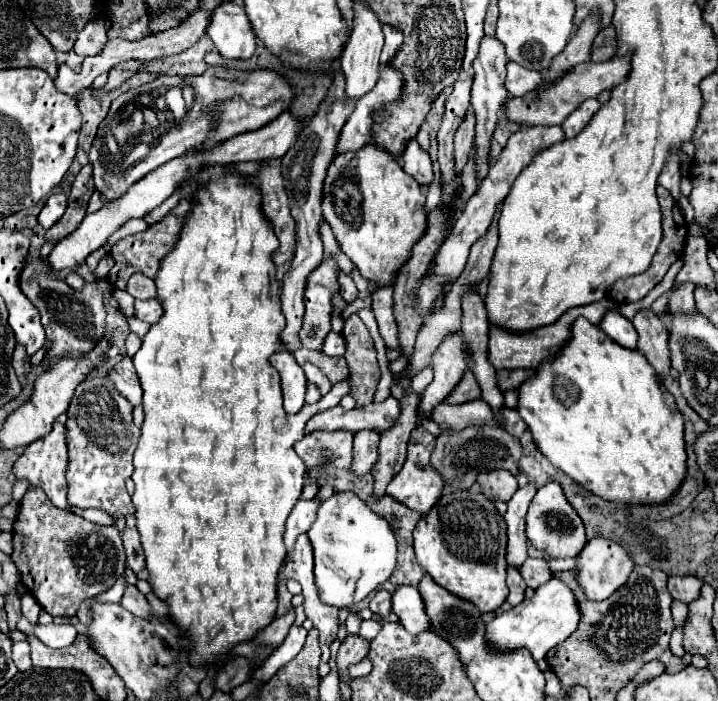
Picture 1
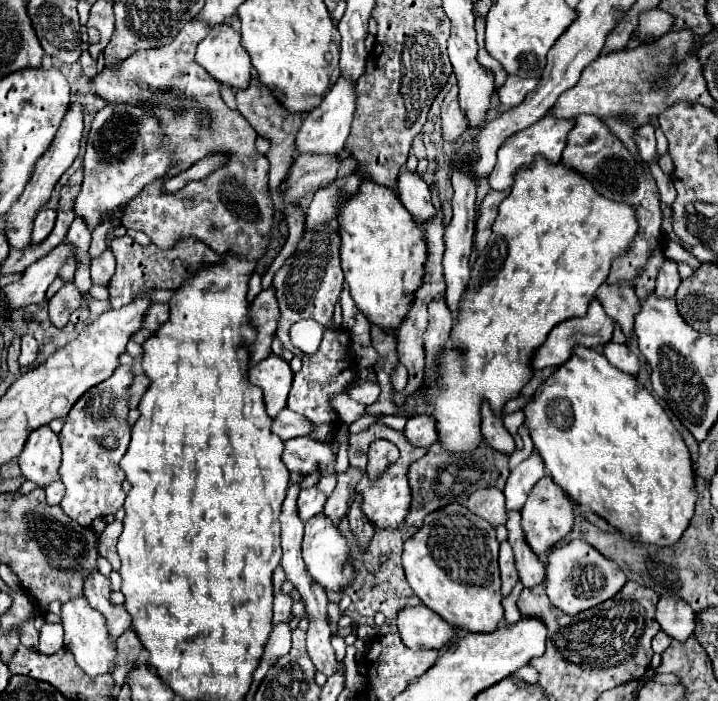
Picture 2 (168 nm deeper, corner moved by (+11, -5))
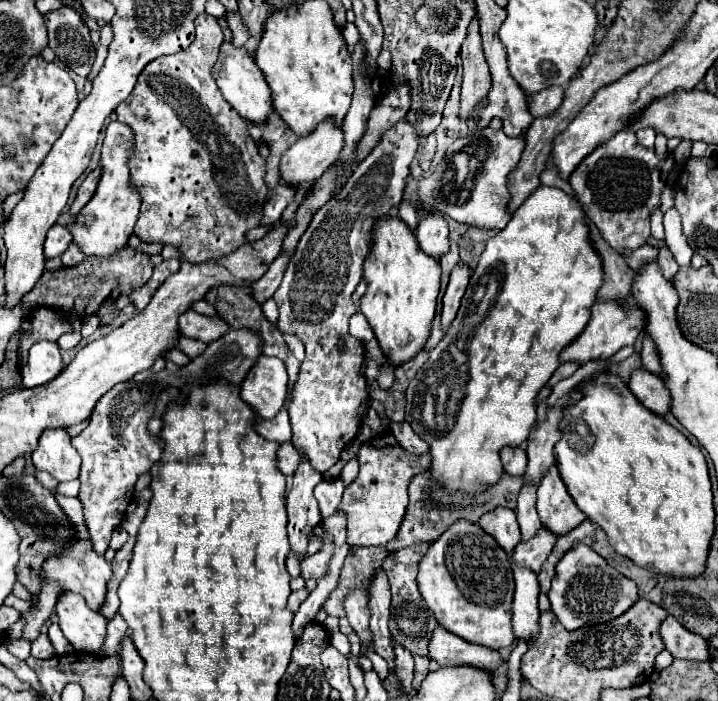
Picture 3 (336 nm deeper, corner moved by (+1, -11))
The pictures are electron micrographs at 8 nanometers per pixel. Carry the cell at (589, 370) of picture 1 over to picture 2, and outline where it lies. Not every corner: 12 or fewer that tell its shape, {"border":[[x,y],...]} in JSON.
{"border":[[625,344],[575,348],[523,408],[547,472],[673,546],[693,460]]}

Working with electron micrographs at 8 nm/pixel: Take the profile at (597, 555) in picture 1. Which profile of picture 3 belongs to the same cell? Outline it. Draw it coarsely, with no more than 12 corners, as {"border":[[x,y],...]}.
{"border":[[587,544],[559,560],[547,596],[567,630],[609,622],[637,584]]}

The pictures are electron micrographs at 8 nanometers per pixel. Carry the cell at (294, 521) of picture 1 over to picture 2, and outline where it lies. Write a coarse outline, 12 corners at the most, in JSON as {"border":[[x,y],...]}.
{"border":[[317,486],[301,488],[301,520],[321,514],[327,496]]}

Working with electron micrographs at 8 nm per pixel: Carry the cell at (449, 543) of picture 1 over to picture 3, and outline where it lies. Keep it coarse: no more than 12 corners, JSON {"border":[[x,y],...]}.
{"border":[[457,520],[419,562],[437,622],[513,644],[507,552]]}

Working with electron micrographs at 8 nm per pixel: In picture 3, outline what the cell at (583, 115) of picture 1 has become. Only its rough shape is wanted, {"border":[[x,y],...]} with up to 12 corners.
{"border":[[619,130],[569,184],[621,256],[651,236],[673,154]]}

